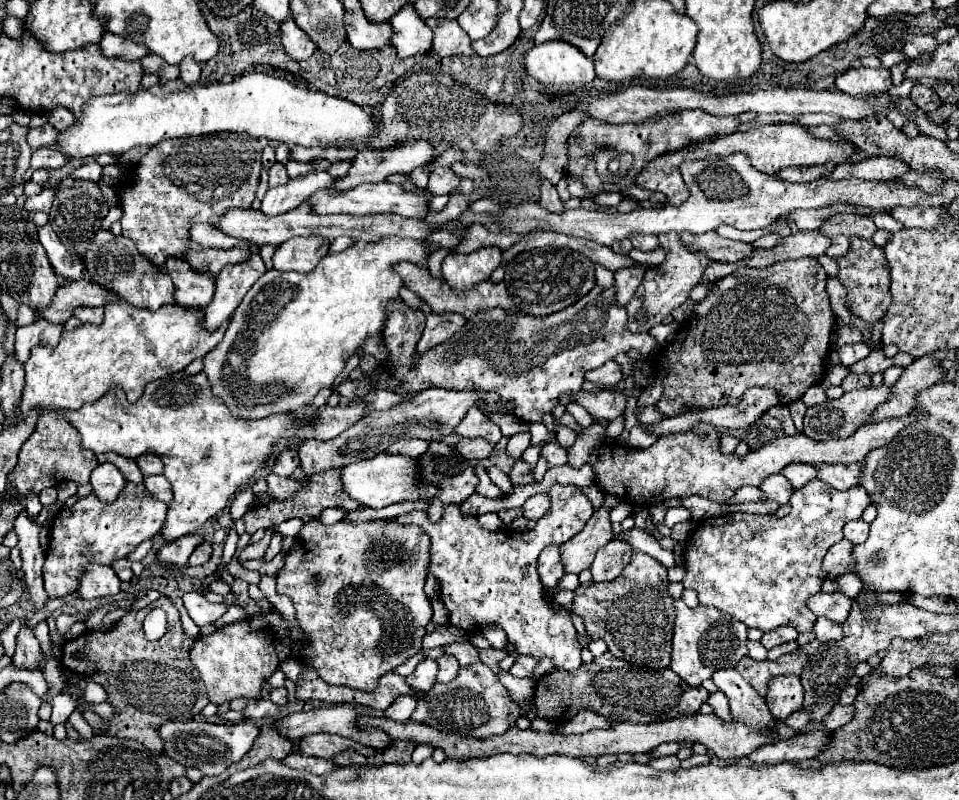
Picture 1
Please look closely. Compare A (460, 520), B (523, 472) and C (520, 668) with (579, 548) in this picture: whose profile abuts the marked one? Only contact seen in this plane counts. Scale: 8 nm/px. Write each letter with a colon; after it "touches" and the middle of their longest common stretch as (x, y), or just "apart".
A: touches (581, 530)
B: apart
C: apart

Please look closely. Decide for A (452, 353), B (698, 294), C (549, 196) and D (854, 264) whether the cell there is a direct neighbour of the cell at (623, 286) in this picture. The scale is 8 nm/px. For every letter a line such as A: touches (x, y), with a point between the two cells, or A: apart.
A: touches (615, 298)
B: apart
C: apart
D: apart

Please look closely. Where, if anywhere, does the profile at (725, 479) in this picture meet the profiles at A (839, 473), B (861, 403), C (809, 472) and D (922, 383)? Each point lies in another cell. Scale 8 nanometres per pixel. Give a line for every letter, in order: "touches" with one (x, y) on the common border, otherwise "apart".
A: touches (836, 463)
B: touches (832, 438)
C: touches (798, 462)
D: touches (889, 418)

